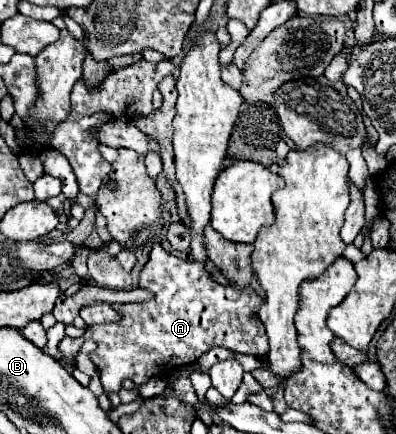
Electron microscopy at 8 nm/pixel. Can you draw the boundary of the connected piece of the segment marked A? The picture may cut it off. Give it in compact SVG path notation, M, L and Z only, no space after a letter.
M160 244L152 246L150 260L140 272L140 288L154 294L152 300L146 302L132 302L132 304L114 304L114 310L122 314L122 320L116 324L100 324L90 326L84 336L80 338L64 338L60 342L60 352L68 362L74 362L74 356L82 348L86 340L96 342L96 350L90 352L90 360L96 364L104 392L112 394L116 392L124 404L138 398L138 390L126 390L122 388L124 380L132 380L136 386L144 384L152 376L168 376L168 372L174 372L180 366L188 366L196 362L202 354L206 354L210 348L220 346L228 348L238 354L252 354L258 358L264 358L268 354L268 338L264 336L264 326L258 318L258 310L262 306L262 298L252 288L238 288L238 286L222 286L218 284L212 274L204 268L200 262L188 262L182 260L170 252L166 252Z

